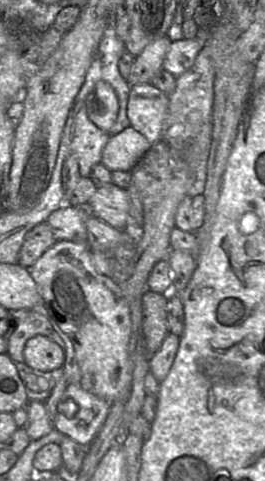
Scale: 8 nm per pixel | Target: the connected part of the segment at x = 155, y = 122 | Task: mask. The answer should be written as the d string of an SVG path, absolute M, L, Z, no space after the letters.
M151 83L131 87L127 106L131 127L144 135L152 145L164 136L168 103L168 95Z

